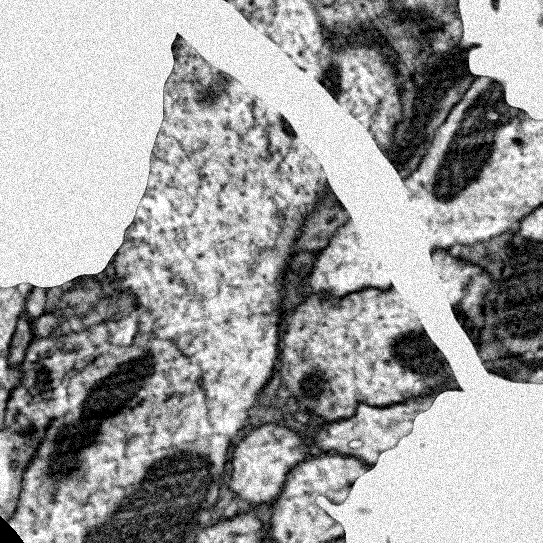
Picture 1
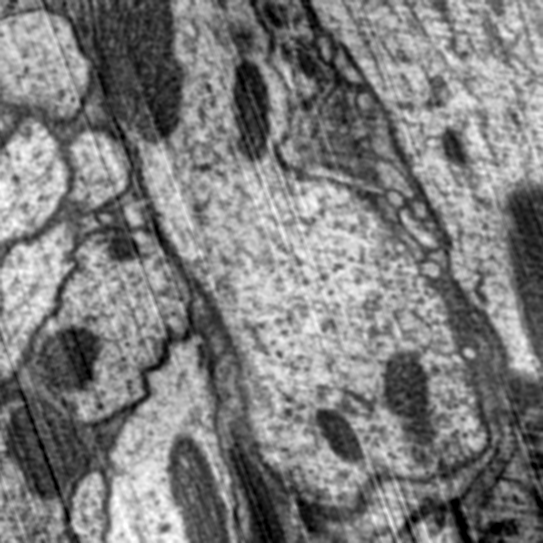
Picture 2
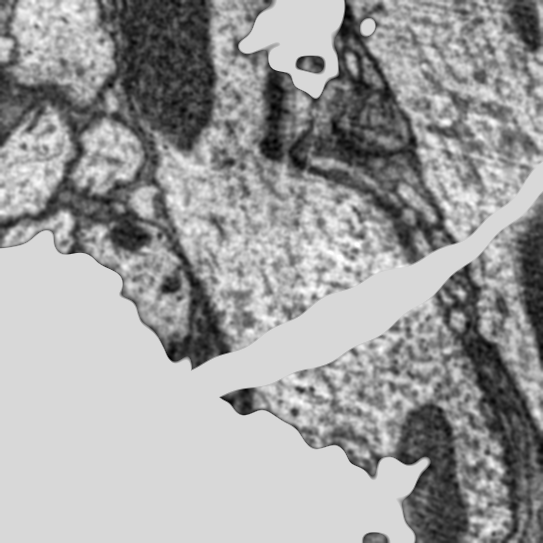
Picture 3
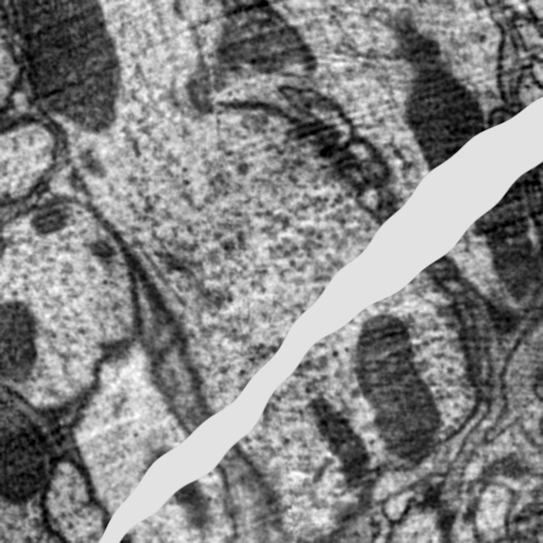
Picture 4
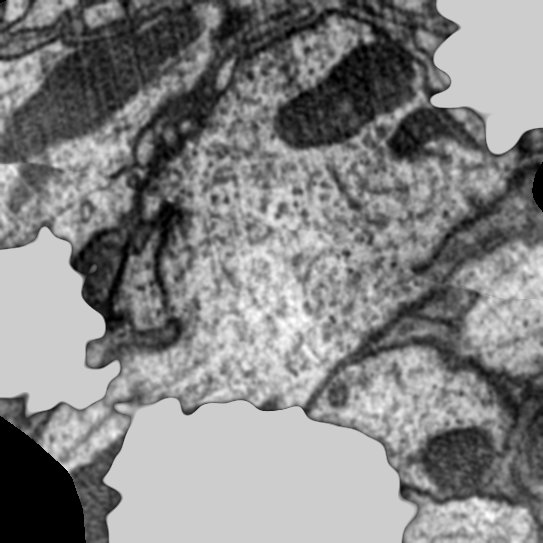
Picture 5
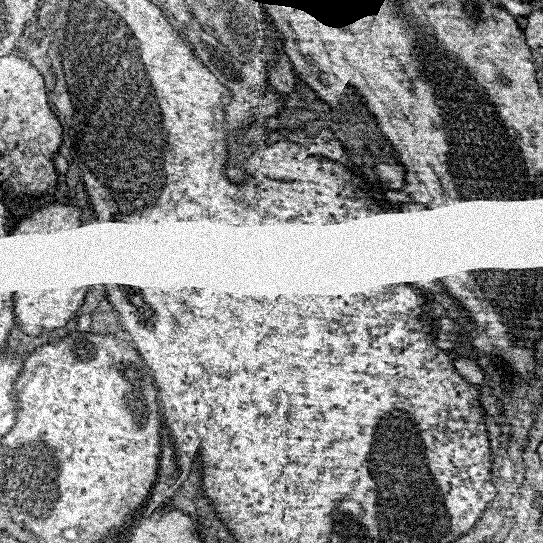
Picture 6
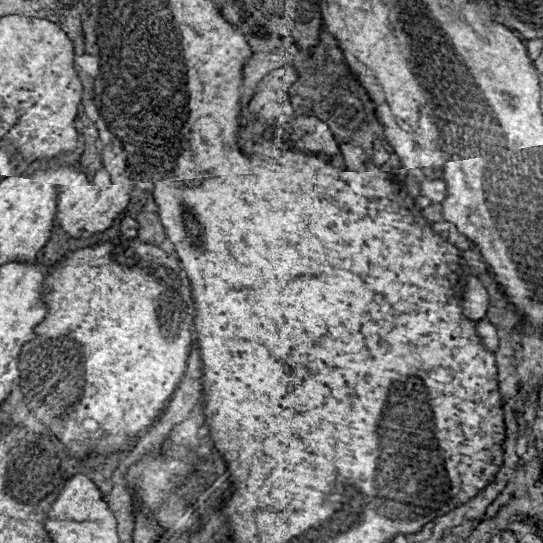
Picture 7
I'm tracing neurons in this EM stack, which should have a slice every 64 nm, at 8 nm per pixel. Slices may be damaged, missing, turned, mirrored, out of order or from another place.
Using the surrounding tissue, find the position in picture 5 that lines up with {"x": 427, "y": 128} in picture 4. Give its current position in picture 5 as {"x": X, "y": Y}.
{"x": 107, "y": 95}

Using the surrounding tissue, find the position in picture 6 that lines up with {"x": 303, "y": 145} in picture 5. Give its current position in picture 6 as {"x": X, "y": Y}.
{"x": 375, "y": 426}

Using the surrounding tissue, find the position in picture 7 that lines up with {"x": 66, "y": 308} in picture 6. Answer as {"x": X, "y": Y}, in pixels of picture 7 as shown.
{"x": 113, "y": 209}

